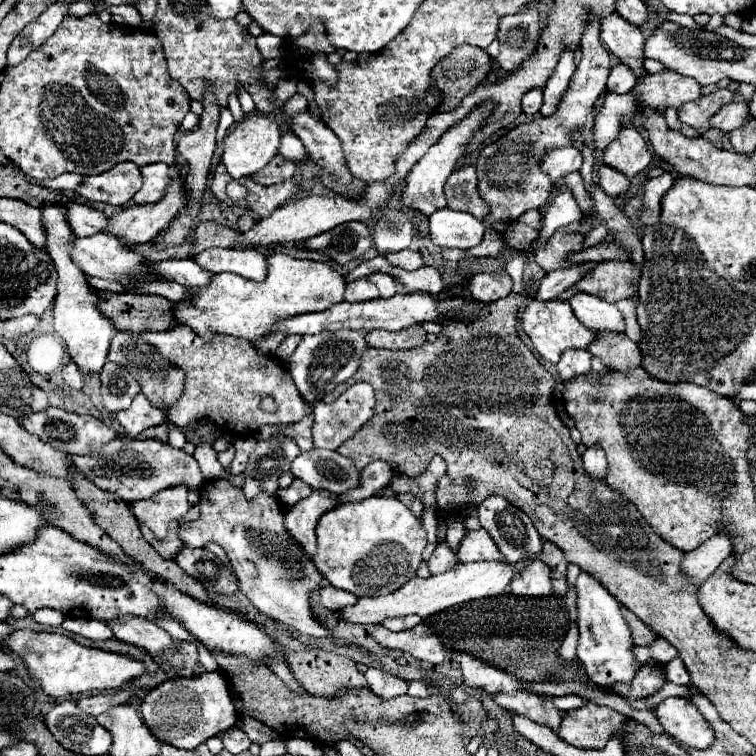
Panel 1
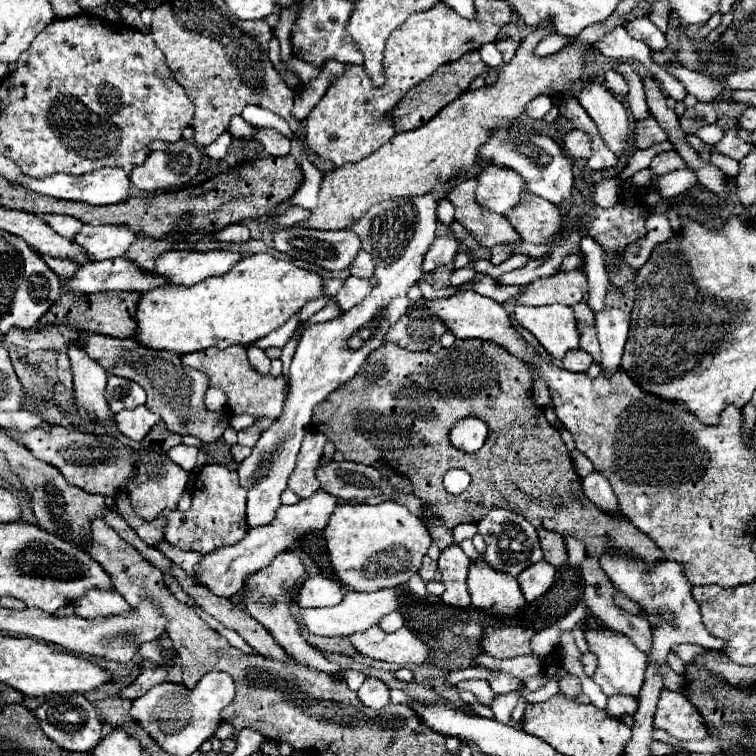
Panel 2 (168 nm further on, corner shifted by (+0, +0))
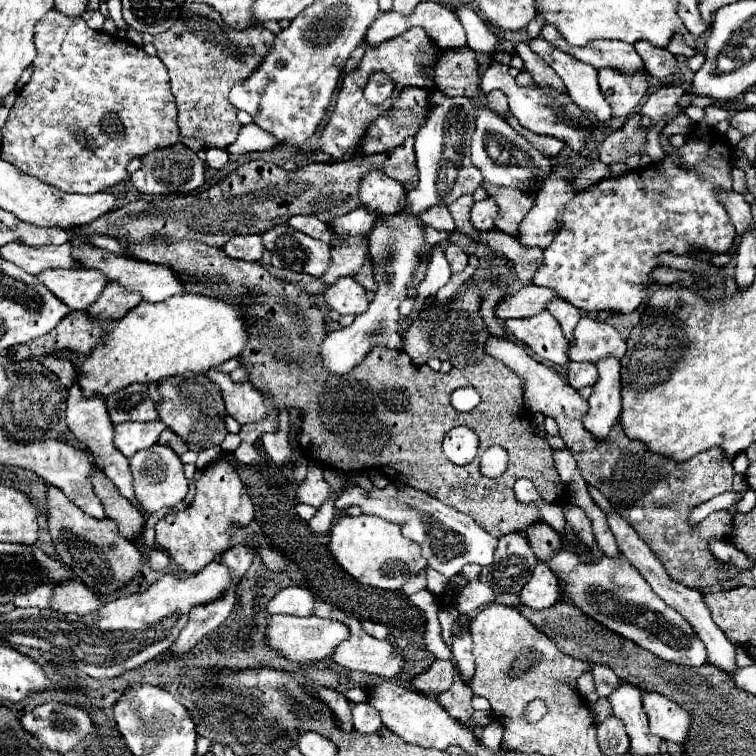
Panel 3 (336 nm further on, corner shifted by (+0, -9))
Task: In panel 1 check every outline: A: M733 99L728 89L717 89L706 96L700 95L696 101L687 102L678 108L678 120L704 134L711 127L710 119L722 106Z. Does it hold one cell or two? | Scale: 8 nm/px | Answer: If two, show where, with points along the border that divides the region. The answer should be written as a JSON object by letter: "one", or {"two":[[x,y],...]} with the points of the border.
{"A":"one"}

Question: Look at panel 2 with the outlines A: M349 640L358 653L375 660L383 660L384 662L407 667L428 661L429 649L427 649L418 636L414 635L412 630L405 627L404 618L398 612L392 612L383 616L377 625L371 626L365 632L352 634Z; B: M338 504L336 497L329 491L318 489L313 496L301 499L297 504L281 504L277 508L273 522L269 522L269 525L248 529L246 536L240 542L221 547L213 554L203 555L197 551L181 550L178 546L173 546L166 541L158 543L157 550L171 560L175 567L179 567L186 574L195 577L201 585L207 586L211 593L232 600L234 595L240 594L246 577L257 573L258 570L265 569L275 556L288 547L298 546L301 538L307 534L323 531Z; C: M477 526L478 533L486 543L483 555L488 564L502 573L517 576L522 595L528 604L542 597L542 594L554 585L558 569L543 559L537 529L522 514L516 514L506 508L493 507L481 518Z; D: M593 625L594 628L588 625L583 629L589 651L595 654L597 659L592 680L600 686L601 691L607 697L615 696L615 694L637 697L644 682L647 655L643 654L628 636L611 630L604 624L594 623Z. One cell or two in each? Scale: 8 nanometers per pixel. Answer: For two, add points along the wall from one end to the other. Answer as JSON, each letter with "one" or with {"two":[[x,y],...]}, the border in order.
{"A":{"two":[[376,625],[387,632],[395,631],[402,626],[404,627]]},"B":{"two":[[204,555],[194,567],[195,576]]},"C":{"two":[[542,558],[540,561],[535,561],[528,565],[516,575]]},"D":"one"}

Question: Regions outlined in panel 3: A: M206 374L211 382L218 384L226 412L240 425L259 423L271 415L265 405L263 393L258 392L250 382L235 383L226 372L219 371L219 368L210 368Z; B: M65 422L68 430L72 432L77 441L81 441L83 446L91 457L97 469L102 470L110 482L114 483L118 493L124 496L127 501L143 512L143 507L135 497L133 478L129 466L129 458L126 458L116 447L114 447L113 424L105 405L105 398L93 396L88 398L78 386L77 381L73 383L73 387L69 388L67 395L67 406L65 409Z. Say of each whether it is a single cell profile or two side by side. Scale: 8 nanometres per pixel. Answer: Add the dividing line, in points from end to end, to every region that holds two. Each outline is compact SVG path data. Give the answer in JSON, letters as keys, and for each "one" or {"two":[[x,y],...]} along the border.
{"A":"one","B":"one"}

